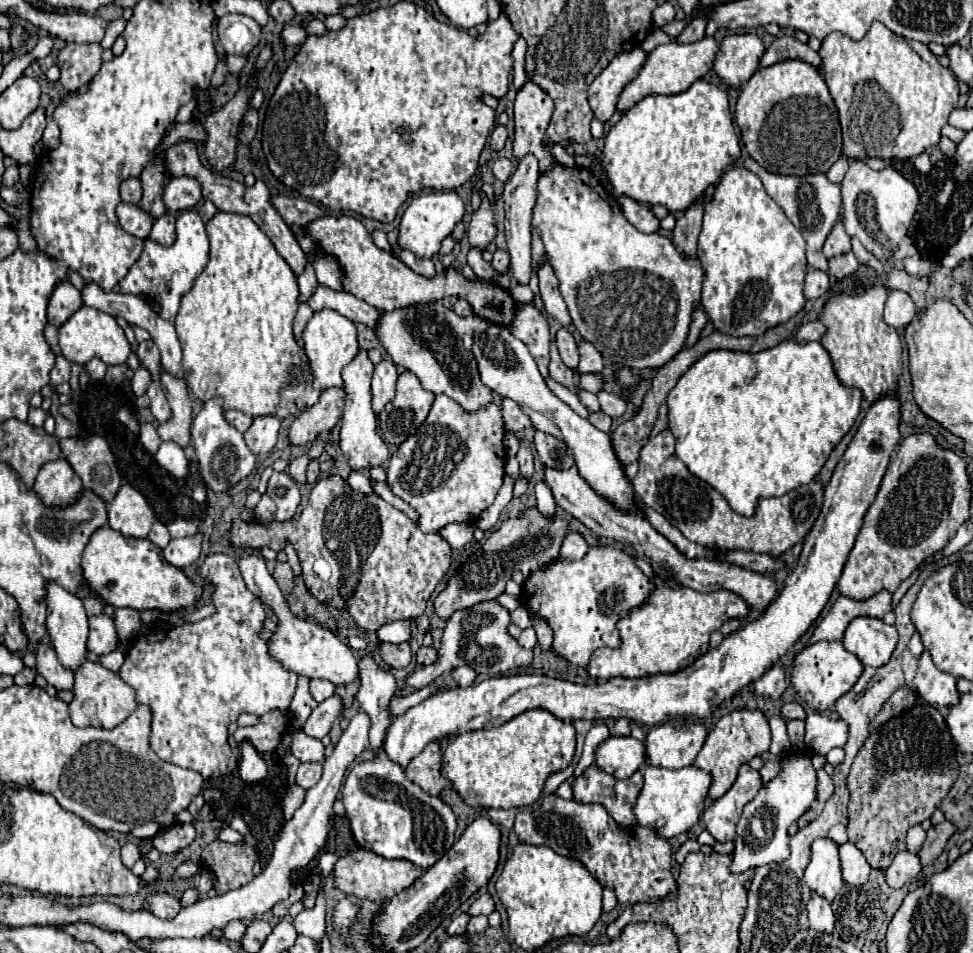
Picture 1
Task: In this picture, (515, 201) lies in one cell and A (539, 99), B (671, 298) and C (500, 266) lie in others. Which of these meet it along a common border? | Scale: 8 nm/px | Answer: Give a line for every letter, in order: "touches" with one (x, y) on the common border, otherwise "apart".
A: touches (534, 156)
B: touches (535, 199)
C: touches (509, 260)

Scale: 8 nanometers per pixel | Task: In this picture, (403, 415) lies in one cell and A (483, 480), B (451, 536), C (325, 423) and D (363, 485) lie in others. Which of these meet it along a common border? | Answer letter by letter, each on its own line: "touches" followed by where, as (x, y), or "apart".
A: touches (422, 423)
B: apart
C: apart
D: apart

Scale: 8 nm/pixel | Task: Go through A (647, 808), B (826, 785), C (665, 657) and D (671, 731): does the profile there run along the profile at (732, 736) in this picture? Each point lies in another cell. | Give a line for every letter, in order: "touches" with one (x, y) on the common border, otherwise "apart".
A: touches (708, 774)
B: apart
C: apart
D: touches (701, 746)

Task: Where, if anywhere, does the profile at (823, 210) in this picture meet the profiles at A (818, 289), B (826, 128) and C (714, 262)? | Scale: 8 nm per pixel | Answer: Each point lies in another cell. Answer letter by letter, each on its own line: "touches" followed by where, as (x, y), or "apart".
A: touches (819, 269)
B: touches (780, 173)
C: touches (781, 209)

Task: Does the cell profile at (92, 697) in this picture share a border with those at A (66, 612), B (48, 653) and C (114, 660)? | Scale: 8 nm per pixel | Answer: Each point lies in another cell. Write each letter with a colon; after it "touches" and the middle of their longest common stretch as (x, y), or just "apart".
A: touches (80, 667)
B: touches (74, 681)
C: touches (107, 668)

